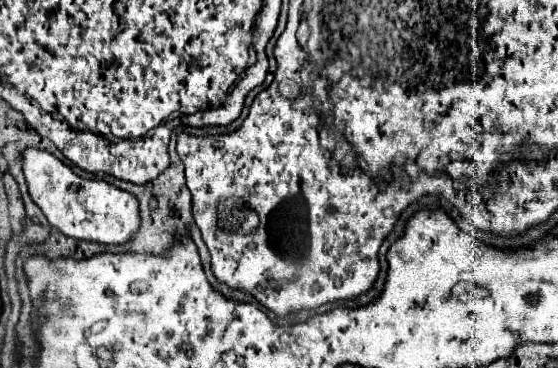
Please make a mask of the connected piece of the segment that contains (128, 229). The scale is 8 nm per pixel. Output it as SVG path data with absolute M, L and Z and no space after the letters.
M26 150L24 176L32 200L40 206L48 222L62 234L98 244L126 244L140 230L138 198L104 180L84 180L70 166L44 150Z

